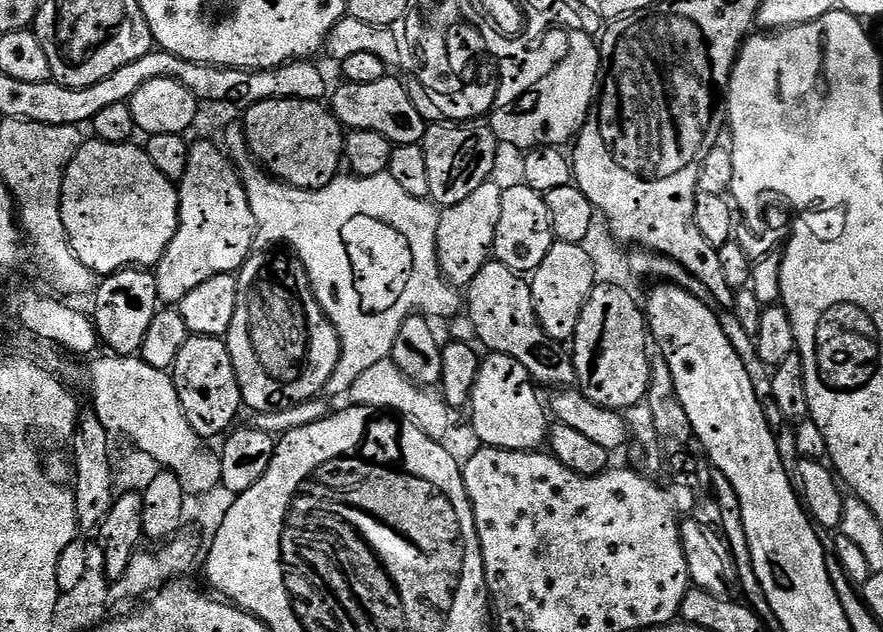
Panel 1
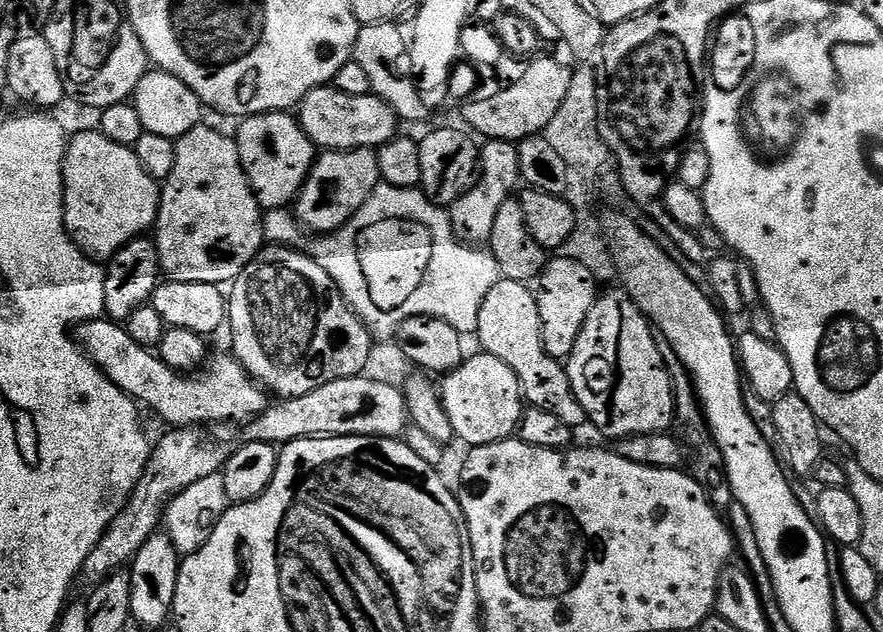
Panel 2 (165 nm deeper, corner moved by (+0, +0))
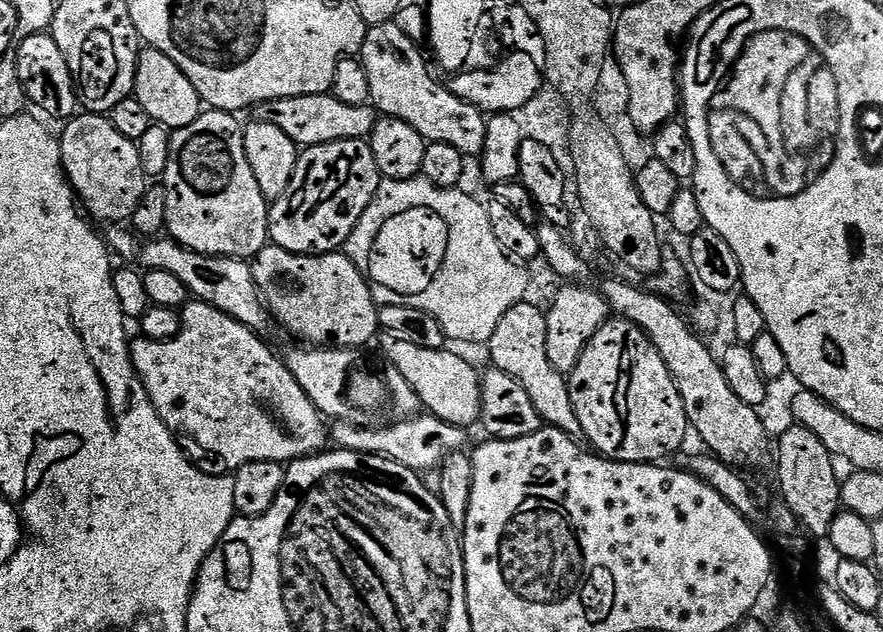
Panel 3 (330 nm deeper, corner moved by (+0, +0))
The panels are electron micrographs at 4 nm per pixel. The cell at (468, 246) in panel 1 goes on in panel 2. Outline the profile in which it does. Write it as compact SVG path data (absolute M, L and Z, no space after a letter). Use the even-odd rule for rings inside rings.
M488 140L482 148L482 167L478 172L478 179L468 193L458 198L450 205L452 229L456 232L456 239L469 246L484 246L491 241L494 234L494 221L498 218L498 210L502 210L502 202L513 199L516 183L521 183L520 150L511 140Z

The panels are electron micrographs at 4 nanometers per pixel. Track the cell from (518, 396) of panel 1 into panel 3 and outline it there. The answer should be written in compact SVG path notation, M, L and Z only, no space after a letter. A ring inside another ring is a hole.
M384 334L379 337L378 344L384 347L383 355L388 363L393 364L414 386L414 394L418 394L421 405L431 415L444 420L454 428L467 429L481 419L484 406L484 389L482 387L482 376L468 360L463 360L456 352L448 352L447 347L438 350L426 350L426 346L413 346L410 342L402 342L402 338Z

